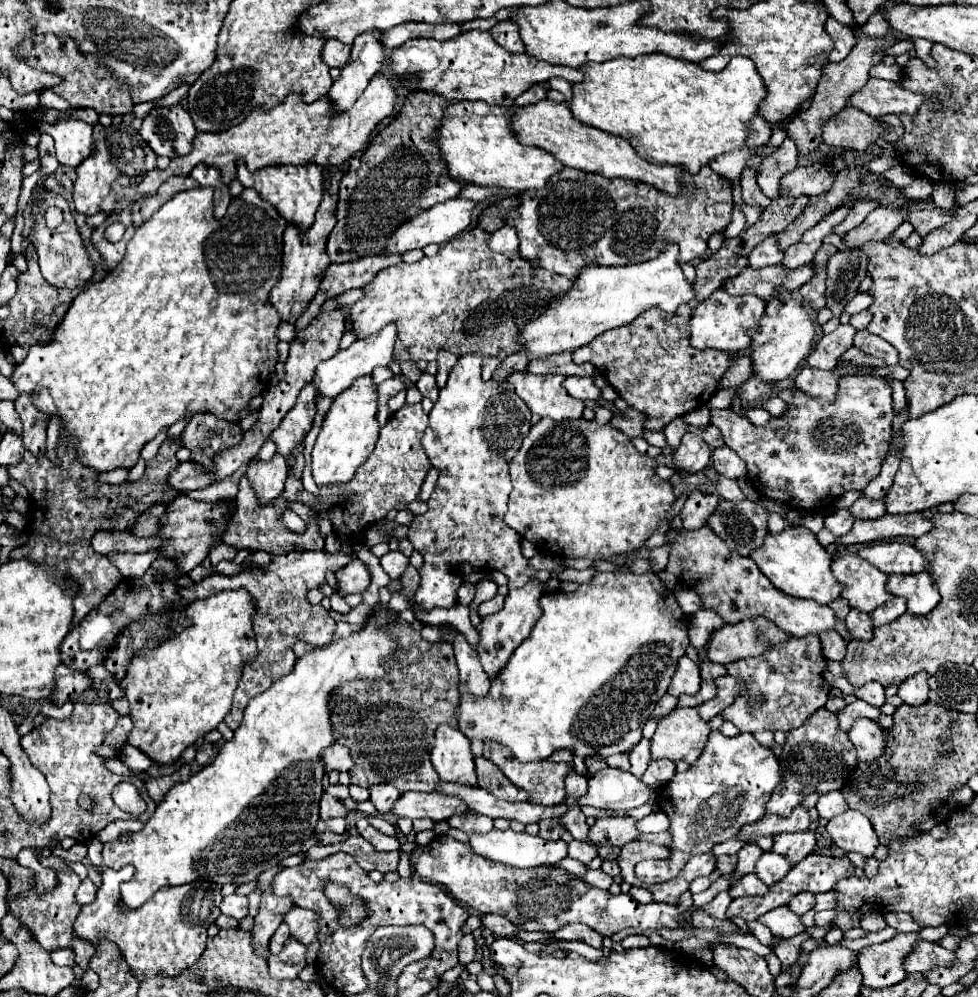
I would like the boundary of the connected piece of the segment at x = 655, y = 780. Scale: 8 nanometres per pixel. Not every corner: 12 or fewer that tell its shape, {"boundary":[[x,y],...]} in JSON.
{"boundary":[[650,761],[642,781],[660,787],[676,773],[674,761]]}

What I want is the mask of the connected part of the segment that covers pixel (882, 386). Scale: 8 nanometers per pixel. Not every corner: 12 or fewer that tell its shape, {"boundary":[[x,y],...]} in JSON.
{"boundary":[[880,377],[834,401],[792,387],[762,427],[710,423],[762,499],[812,509],[862,491],[890,451]]}

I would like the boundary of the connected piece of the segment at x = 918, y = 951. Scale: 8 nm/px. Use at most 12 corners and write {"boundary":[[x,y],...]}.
{"boundary":[[918,941],[904,969],[924,973],[934,965],[950,965],[954,951]]}

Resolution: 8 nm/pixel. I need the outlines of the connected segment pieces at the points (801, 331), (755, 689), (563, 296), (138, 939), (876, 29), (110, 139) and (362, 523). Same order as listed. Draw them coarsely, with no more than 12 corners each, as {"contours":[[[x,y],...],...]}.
{"contours":[[[784,293],[750,331],[760,381],[790,377],[808,357],[816,325]],[[818,637],[728,663],[746,683],[722,713],[786,733],[828,701]],[[678,245],[582,269],[520,325],[528,359],[574,351],[650,307],[694,305]],[[132,865],[102,873],[74,935],[116,943],[138,981],[206,949],[220,887],[162,887],[118,909]],[[882,9],[840,63],[826,63],[810,107],[782,125],[800,157],[822,145],[822,123],[844,109],[894,43]],[[94,125],[76,167],[74,205],[96,215],[112,181],[138,185],[156,153],[138,129]],[[404,405],[348,483],[316,497],[288,473],[282,497],[352,543],[420,495],[428,415]]]}

